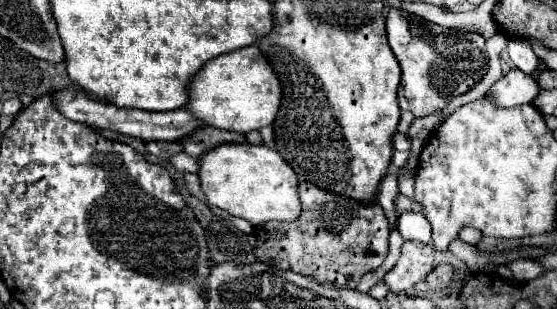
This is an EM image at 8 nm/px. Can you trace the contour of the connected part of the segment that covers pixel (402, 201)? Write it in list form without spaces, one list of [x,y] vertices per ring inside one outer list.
[[[401,193],[398,194],[398,198],[396,200],[396,213],[398,216],[405,211],[414,211],[417,213],[421,213],[422,207],[419,203],[410,201],[409,198],[402,195]]]

